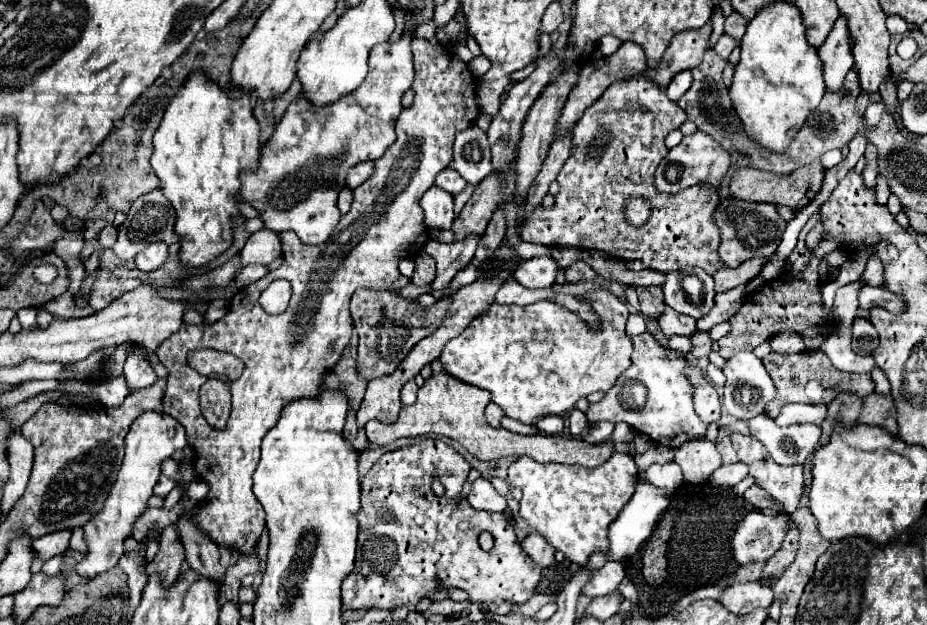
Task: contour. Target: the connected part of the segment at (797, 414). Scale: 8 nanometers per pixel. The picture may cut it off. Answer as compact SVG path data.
M785 404L781 406L779 416L775 418L777 426L789 426L795 422L813 422L821 424L825 418L825 406L803 406L803 404Z

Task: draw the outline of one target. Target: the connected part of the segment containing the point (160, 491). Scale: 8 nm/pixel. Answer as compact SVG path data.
M161 476L161 478L159 478L159 482L157 482L157 484L155 484L155 488L153 488L153 494L155 494L155 496L165 498L173 488L175 488L175 482L173 482L171 478L167 478L167 476Z

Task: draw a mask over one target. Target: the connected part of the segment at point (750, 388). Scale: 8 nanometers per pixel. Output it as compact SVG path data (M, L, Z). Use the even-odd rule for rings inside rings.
M737 352L729 360L725 360L723 374L727 376L725 382L725 396L723 396L723 406L729 414L737 416L739 420L747 420L749 416L763 414L763 406L775 396L773 382L763 366L763 362L753 354L753 352Z

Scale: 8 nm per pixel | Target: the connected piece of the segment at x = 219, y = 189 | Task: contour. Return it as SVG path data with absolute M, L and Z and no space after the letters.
M193 70L181 84L177 96L165 108L163 120L153 136L153 146L155 152L151 156L151 166L161 180L165 198L177 212L175 232L181 236L181 262L185 266L203 266L231 244L231 216L239 212L235 200L235 194L241 188L239 172L257 168L259 122L253 114L249 92L231 98L231 94L215 84L203 70Z

